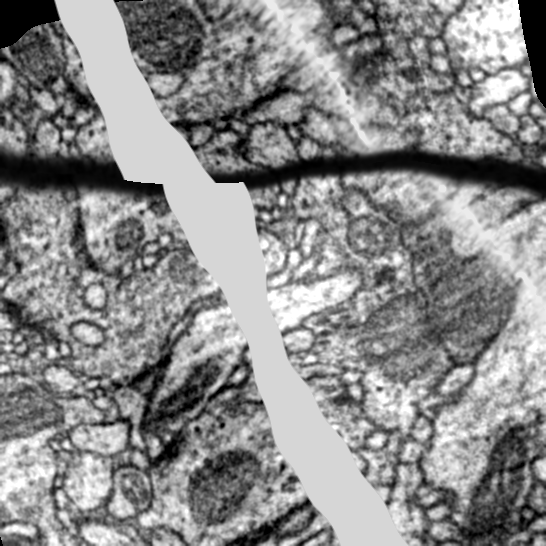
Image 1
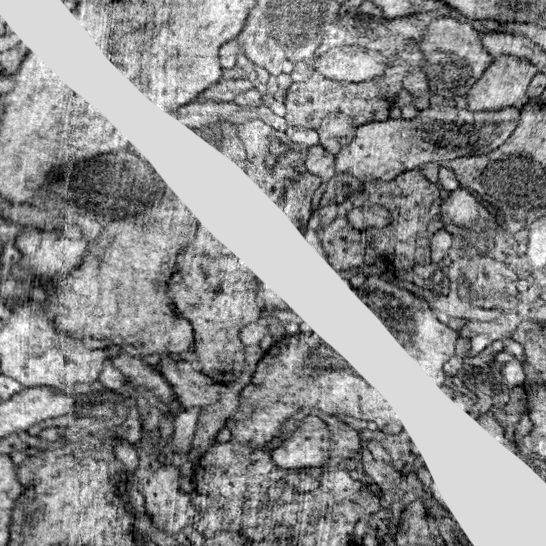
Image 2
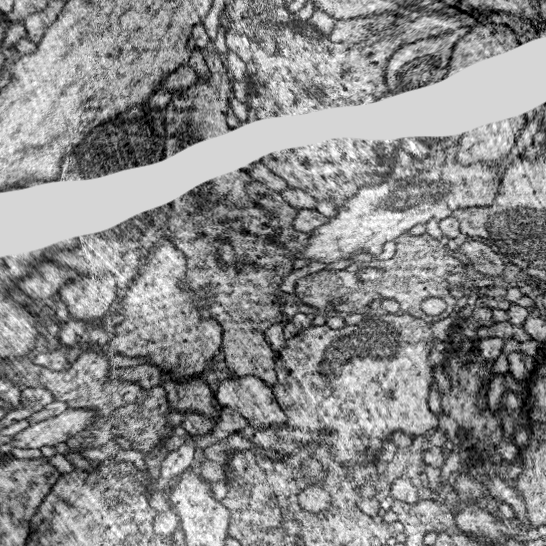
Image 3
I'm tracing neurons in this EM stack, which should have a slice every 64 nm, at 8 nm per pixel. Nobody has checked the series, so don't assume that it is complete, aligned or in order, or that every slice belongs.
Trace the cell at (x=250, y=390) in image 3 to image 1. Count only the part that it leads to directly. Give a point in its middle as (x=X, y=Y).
(x=270, y=145)

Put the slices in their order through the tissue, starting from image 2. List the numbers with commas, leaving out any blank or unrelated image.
2, 3, 1

